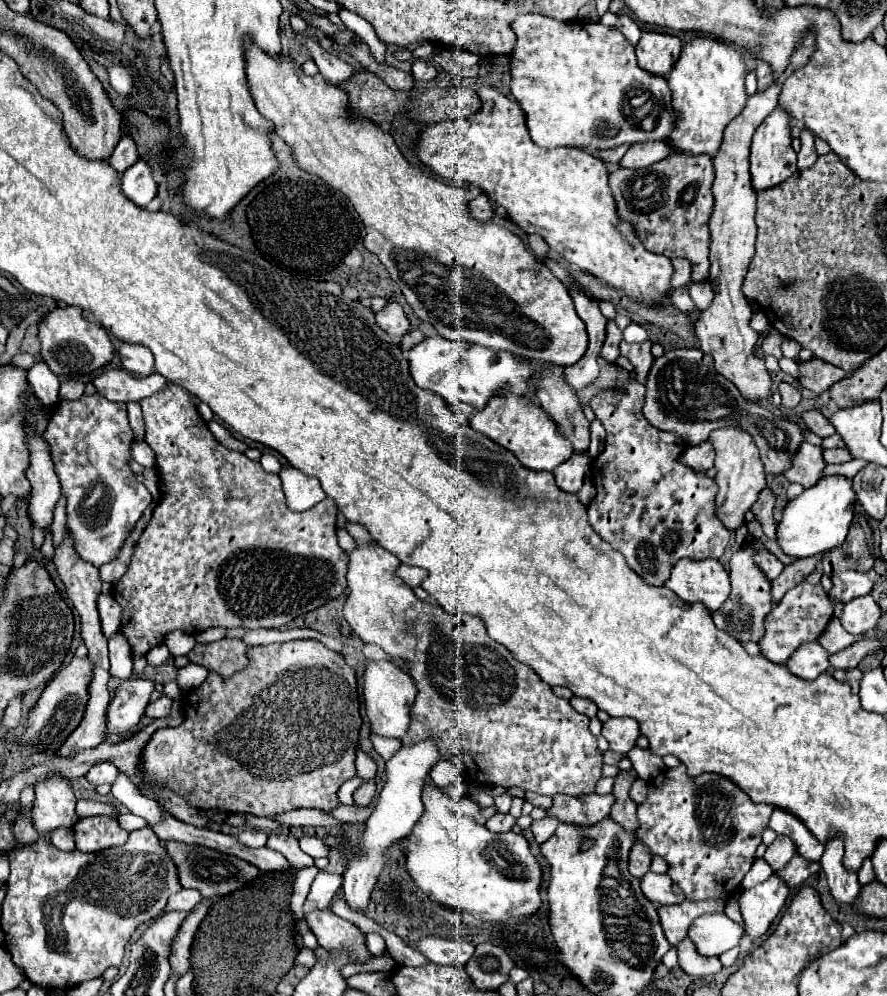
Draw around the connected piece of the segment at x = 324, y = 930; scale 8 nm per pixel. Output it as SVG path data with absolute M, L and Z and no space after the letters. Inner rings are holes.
M313 910L305 914L305 920L321 948L349 948L349 952L353 952L353 962L367 962L373 958L365 948L363 932L359 932L349 920L335 916L331 910Z

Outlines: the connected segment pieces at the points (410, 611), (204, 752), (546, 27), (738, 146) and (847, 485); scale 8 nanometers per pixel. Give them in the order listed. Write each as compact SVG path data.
M357 546L355 552L349 554L349 592L343 614L363 642L377 644L391 658L405 662L417 684L419 692L411 706L409 732L401 738L401 744L413 746L427 738L437 742L439 758L449 760L459 770L457 780L445 788L453 800L467 794L465 776L483 786L521 788L545 796L593 794L601 778L603 754L597 748L595 736L589 732L589 718L573 712L569 700L555 696L551 686L537 678L533 668L515 660L503 644L495 642L487 634L481 618L469 614L449 614L437 604L419 600L395 574L399 564L401 562L397 556L383 548Z
M291 640L283 644L267 644L267 646L253 646L247 650L249 664L241 672L237 672L229 680L221 680L217 674L209 674L207 680L185 692L185 720L177 728L161 728L153 734L153 740L145 746L143 760L145 760L145 772L143 780L147 784L153 784L153 780L159 780L167 784L173 792L183 796L191 806L207 810L207 808L219 808L225 812L249 812L255 816L267 816L273 818L275 814L295 810L295 808L317 808L317 810L331 810L339 806L337 802L337 790L339 786L355 776L355 748L361 728L361 716L359 716L359 700L357 700L357 680L353 668L345 662L345 658L329 648L325 648L319 640Z
M521 14L513 22L513 32L517 34L517 46L509 54L511 58L511 94L519 102L521 110L525 112L525 124L529 128L529 136L535 144L545 146L545 148L559 148L559 146L569 146L569 148L591 148L591 150L607 150L615 148L621 144L635 144L635 142L645 142L645 140L667 140L669 132L675 126L675 116L671 108L671 92L667 86L667 80L663 76L653 76L645 72L643 68L637 66L635 60L635 48L621 36L621 32L613 28L605 28L599 22L585 22L585 20L571 20L571 22L561 22L561 20L549 20L547 16L541 14Z
M771 84L765 92L757 92L747 100L743 112L725 128L723 144L719 148L715 166L715 210L711 216L711 274L713 284L713 304L699 314L695 324L695 334L699 338L699 348L713 356L715 368L721 376L737 386L741 396L751 402L761 402L771 394L771 374L767 372L763 358L755 354L755 344L759 334L749 326L753 316L749 300L743 296L741 286L749 270L751 258L755 254L755 192L749 180L749 144L757 126L777 108L781 84Z
M827 476L785 506L783 520L777 524L777 544L785 554L795 558L809 558L839 548L851 526L853 502L855 492L851 488L851 480L843 476Z

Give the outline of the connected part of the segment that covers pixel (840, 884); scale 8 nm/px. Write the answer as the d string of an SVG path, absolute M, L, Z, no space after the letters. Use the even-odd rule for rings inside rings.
M833 838L829 840L829 844L825 846L825 854L821 858L821 868L827 874L827 884L829 884L829 892L835 898L837 904L847 906L849 910L857 910L855 908L855 900L859 896L859 882L857 882L857 874L853 872L845 872L843 864L841 864L841 856L843 856L843 844L841 838Z

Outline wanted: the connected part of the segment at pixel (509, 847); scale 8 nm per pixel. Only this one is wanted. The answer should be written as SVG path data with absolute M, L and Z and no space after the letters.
M425 782L425 812L401 840L413 882L435 902L475 914L487 922L529 916L541 906L541 868L523 834L493 834L483 824L449 810L455 804L441 788Z

